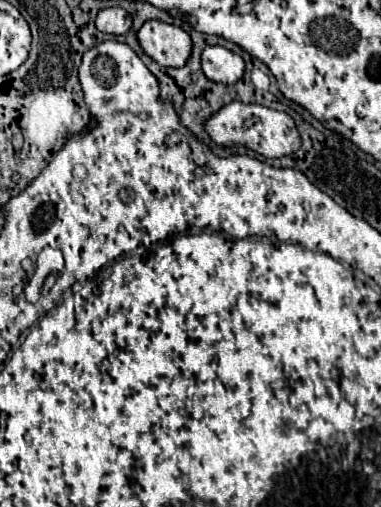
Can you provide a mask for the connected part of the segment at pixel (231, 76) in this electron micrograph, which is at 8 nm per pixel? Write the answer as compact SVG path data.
M207 46L201 54L201 68L209 80L219 84L233 84L243 76L245 62L239 54L223 46Z

